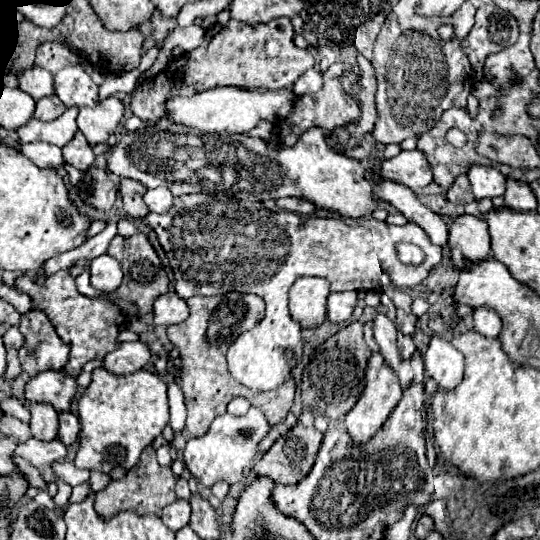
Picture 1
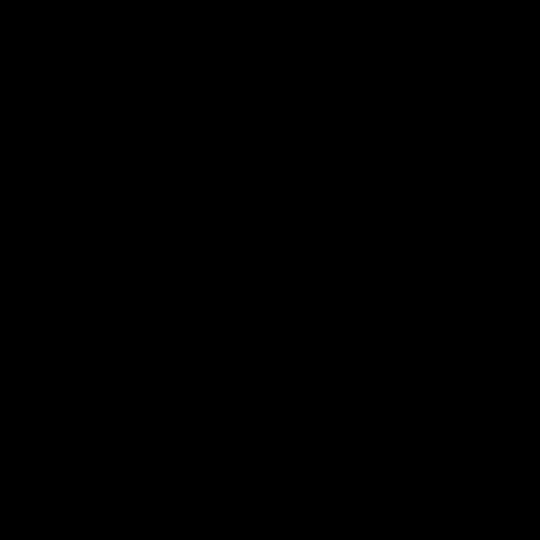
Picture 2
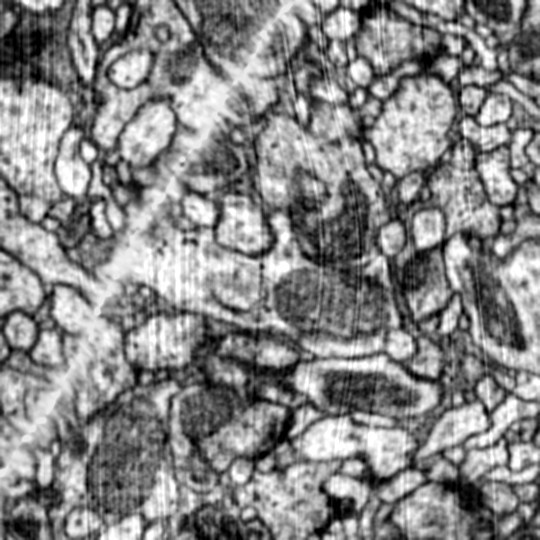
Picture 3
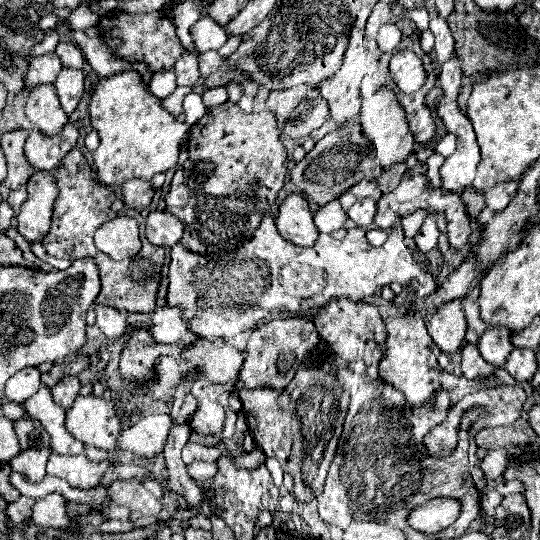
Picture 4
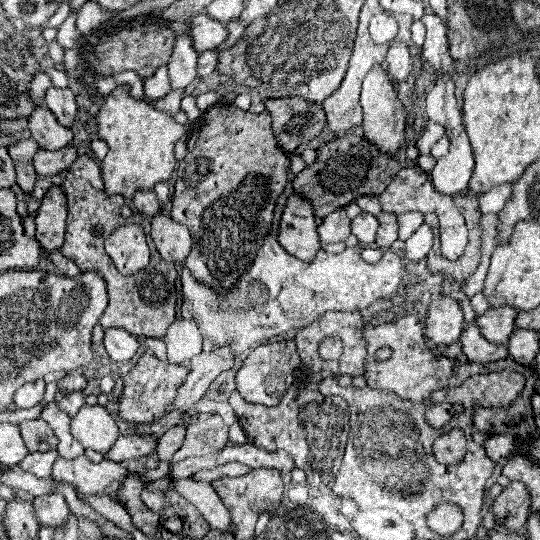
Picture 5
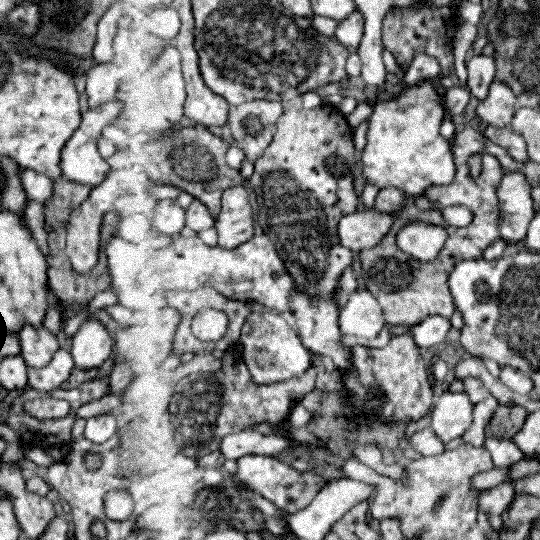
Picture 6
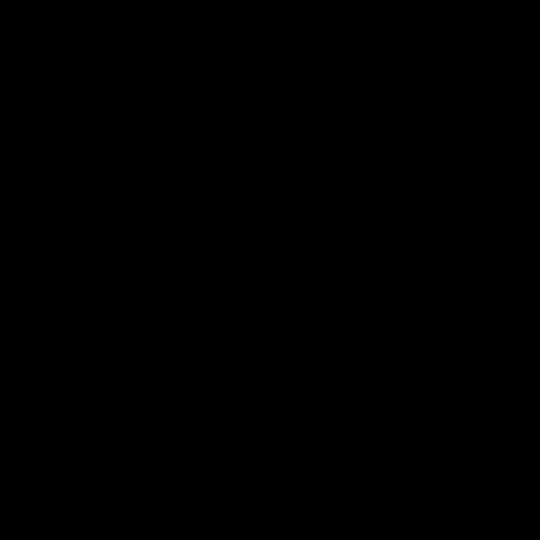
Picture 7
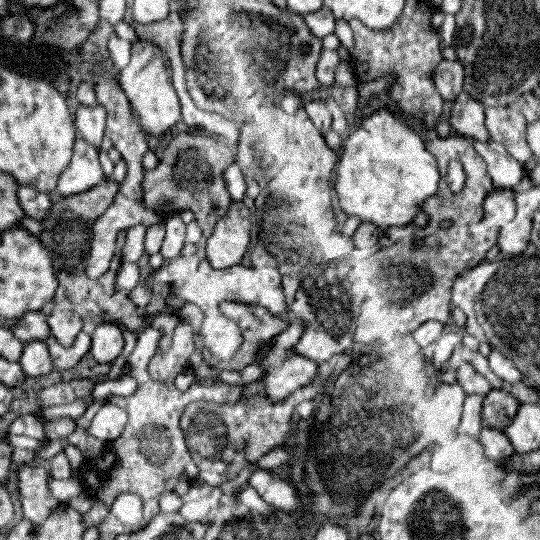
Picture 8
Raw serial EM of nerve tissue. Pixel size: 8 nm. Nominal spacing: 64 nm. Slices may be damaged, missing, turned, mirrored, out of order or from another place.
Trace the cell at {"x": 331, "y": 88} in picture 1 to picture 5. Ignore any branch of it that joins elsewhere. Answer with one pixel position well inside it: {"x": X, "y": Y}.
{"x": 314, "y": 431}

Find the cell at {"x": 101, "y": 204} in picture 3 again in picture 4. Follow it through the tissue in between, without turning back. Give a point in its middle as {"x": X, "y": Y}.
{"x": 426, "y": 239}

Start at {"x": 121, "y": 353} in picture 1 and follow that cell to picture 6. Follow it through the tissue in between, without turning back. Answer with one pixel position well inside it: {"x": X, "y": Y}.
{"x": 389, "y": 200}

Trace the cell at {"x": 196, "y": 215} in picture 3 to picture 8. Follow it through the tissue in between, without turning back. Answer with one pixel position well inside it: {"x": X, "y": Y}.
{"x": 193, "y": 234}

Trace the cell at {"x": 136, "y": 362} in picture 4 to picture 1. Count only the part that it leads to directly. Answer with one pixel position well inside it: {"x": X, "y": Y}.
{"x": 131, "y": 191}

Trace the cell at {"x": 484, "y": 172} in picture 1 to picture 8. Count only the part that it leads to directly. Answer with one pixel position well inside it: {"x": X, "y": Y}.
{"x": 63, "y": 359}

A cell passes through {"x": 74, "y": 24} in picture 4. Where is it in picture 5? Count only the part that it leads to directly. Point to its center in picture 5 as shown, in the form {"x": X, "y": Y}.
{"x": 69, "y": 40}

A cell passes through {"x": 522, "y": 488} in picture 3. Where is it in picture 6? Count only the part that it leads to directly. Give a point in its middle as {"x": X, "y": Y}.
{"x": 518, "y": 521}

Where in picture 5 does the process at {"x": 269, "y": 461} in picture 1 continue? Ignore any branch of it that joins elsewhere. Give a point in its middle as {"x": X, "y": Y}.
{"x": 296, "y": 120}

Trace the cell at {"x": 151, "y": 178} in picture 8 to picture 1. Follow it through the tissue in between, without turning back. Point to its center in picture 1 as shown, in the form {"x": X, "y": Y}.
{"x": 335, "y": 376}

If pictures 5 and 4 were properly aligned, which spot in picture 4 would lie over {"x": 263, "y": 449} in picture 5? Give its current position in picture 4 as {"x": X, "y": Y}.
{"x": 262, "y": 444}

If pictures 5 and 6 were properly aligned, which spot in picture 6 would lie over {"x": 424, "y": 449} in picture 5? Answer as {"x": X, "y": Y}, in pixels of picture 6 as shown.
{"x": 112, "y": 457}

